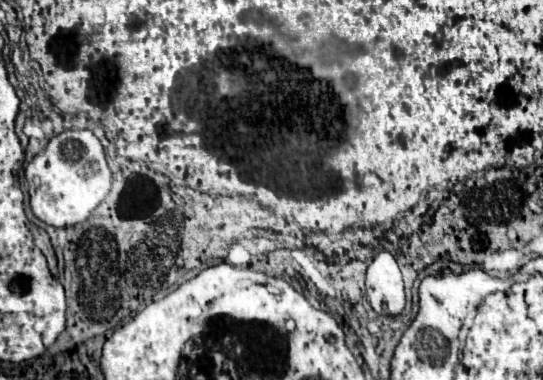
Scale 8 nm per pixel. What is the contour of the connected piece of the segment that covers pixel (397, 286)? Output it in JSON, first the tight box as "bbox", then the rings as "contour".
{"bbox":[366,252,406,316],"contour":[[[378,252],[366,274],[368,302],[376,314],[398,316],[406,306],[404,282],[396,258],[390,252]]]}

